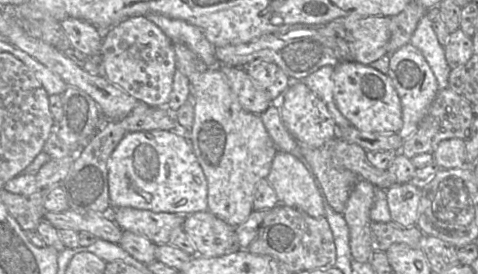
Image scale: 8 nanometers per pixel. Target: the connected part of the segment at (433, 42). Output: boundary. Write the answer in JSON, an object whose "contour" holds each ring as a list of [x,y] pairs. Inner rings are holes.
{"contour":[[[427,16],[419,21],[410,43],[418,48],[427,60],[437,79],[439,91],[448,88],[452,69],[446,61],[444,46],[438,41]]]}

